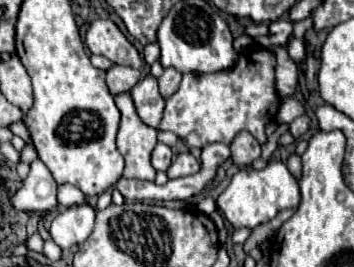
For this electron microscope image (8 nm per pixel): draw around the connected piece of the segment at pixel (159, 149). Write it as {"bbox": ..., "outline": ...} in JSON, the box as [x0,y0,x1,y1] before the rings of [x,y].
{"bbox":[151,144,173,172],"outline":[[[157,144],[153,154],[151,154],[151,164],[153,164],[155,170],[163,170],[165,172],[169,168],[169,164],[171,164],[171,158],[173,158],[171,148],[165,146],[165,144]]]}

